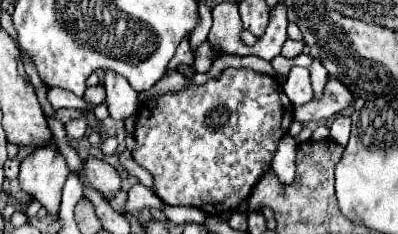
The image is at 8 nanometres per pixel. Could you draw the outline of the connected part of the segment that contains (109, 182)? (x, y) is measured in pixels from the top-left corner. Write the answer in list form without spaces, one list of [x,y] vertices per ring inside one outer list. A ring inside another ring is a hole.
[[[94,157],[86,159],[82,163],[82,173],[78,173],[78,177],[84,187],[92,187],[108,199],[120,191],[118,171],[112,165],[104,163],[102,159],[94,159]]]

